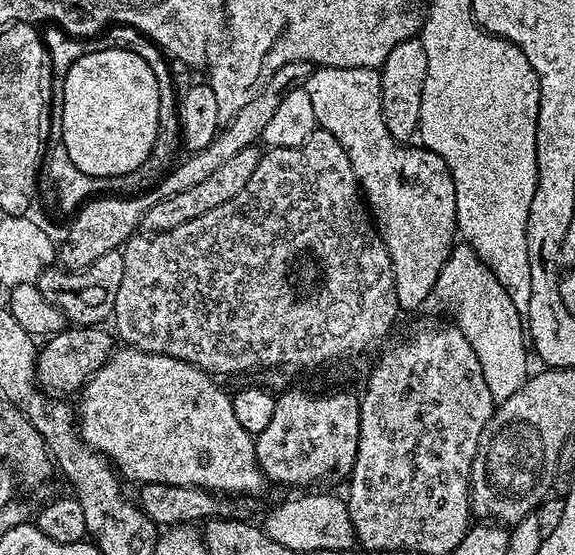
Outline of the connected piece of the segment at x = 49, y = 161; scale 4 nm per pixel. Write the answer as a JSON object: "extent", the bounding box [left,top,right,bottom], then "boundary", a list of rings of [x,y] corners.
{"extent":[39,24,183,214],"boundary":[[[128,24],[110,26],[92,38],[71,36],[65,29],[56,26],[46,28],[49,29],[44,29],[43,32],[45,49],[49,51],[53,74],[57,78],[64,78],[67,70],[71,70],[71,66],[75,66],[75,62],[79,62],[79,58],[92,52],[107,50],[108,48],[122,48],[123,50],[131,50],[131,54],[139,54],[139,58],[143,58],[143,62],[147,62],[147,66],[151,66],[151,74],[155,74],[155,82],[159,82],[161,121],[159,122],[159,130],[155,134],[155,146],[151,146],[151,154],[147,154],[143,166],[131,170],[131,174],[123,174],[122,176],[92,176],[91,174],[83,174],[83,170],[79,170],[75,166],[75,162],[71,162],[71,158],[67,158],[67,146],[63,146],[63,118],[60,114],[54,115],[49,122],[49,139],[43,153],[43,179],[39,184],[40,199],[42,201],[45,199],[46,206],[54,208],[57,212],[73,214],[76,213],[80,205],[94,198],[132,196],[154,191],[160,185],[161,179],[168,172],[173,171],[179,160],[177,151],[180,153],[183,148],[179,92],[178,89],[173,89],[173,76],[169,73],[170,61],[167,59],[166,53],[162,52],[148,36],[144,36],[138,28],[130,28]]]}

